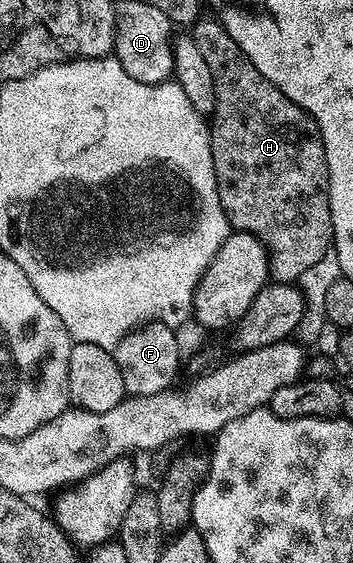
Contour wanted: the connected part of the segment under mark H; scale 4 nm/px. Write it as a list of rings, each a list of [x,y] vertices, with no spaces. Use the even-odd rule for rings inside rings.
[[[201,18],[191,25],[194,46],[207,62],[214,77],[214,110],[210,117],[212,161],[216,175],[218,198],[229,225],[237,232],[249,232],[264,243],[268,252],[268,271],[278,284],[291,284],[314,262],[320,261],[333,247],[332,215],[328,205],[328,163],[320,131],[312,117],[303,112],[270,78],[266,78],[246,58],[246,54],[230,38],[219,19]]]

